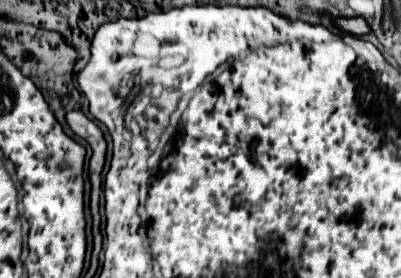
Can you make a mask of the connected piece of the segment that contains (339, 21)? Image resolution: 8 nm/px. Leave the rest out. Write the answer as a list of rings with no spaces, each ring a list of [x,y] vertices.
[[[335,18],[333,20],[335,28],[345,32],[345,34],[353,34],[353,36],[361,36],[369,32],[369,26],[363,18]]]

